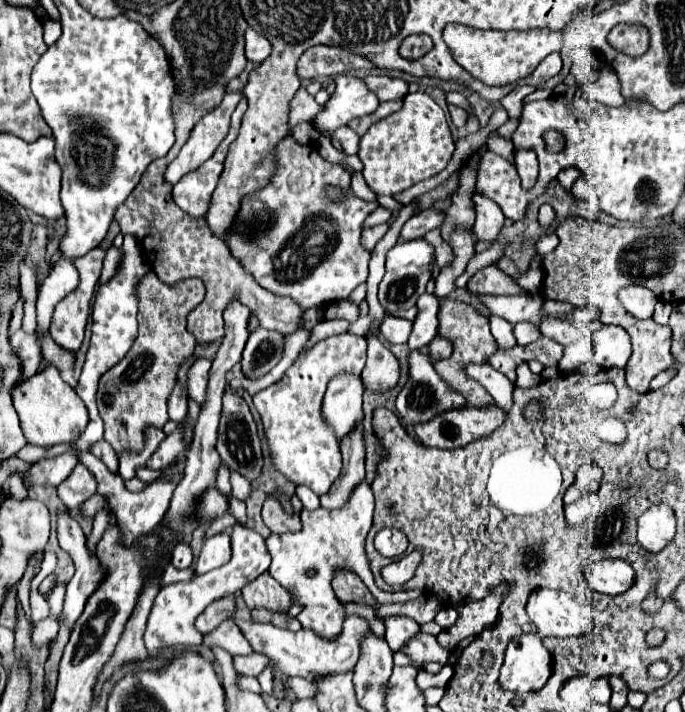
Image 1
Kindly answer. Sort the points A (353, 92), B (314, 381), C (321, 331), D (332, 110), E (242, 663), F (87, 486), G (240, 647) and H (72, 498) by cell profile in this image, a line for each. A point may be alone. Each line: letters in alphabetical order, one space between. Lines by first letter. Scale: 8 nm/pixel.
A D
B
C
E
F H
G

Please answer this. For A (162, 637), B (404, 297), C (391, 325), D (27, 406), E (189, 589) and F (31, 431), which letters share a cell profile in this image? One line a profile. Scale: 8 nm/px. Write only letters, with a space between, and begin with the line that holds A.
A E
B
C
D F

